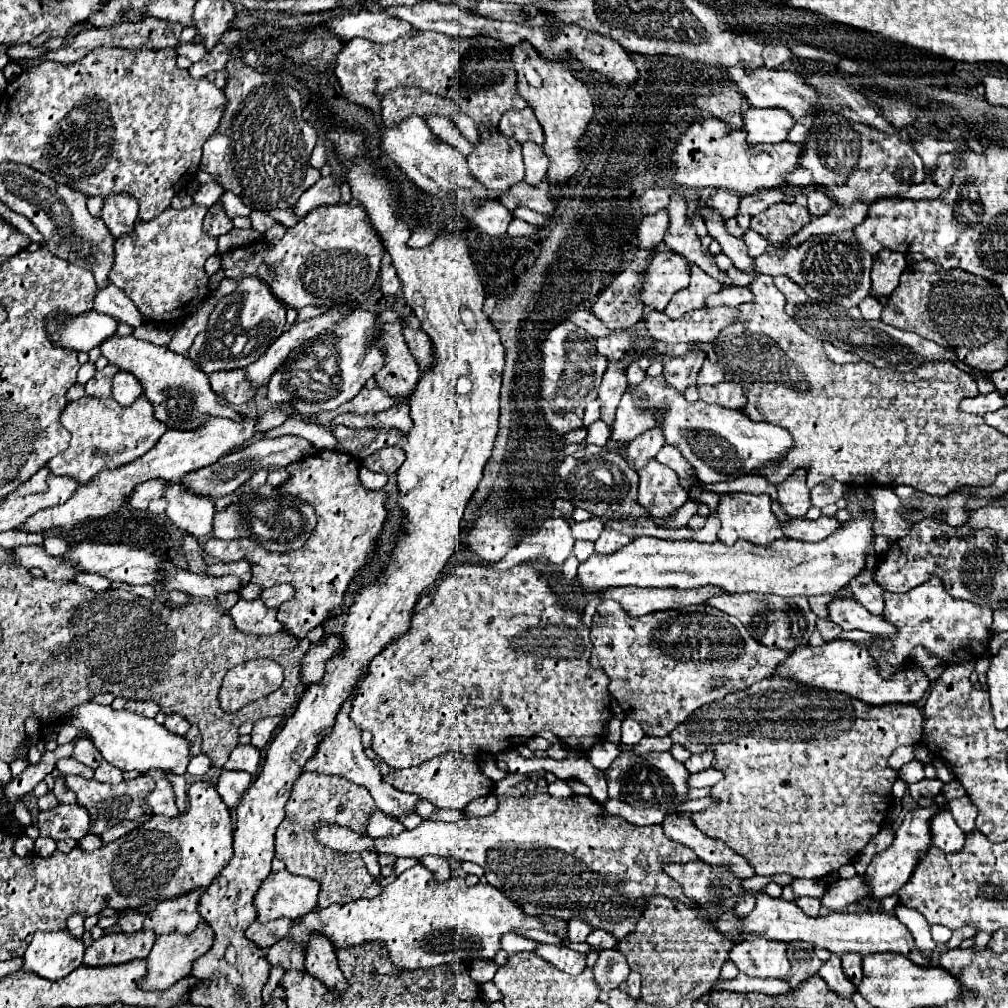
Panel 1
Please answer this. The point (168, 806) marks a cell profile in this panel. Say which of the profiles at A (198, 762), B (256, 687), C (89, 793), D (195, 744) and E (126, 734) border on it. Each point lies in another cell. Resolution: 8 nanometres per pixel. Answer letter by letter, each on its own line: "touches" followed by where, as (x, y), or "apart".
A: apart
B: apart
C: touches (150, 792)
D: apart
E: touches (157, 769)

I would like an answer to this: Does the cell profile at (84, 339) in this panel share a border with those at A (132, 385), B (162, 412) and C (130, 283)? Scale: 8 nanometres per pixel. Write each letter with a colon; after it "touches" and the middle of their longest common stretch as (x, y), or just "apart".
A: apart
B: touches (108, 337)
C: apart

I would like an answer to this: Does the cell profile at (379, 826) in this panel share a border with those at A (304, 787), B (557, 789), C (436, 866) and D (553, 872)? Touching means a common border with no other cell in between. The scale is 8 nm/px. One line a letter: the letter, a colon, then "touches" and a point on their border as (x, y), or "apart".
A: touches (367, 821)
B: apart
C: apart
D: touches (385, 837)

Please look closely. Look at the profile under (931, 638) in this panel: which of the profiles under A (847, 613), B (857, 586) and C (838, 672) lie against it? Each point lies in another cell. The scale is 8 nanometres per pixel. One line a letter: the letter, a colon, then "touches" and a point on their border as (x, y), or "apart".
A: touches (891, 624)
B: touches (884, 602)
C: touches (877, 664)

